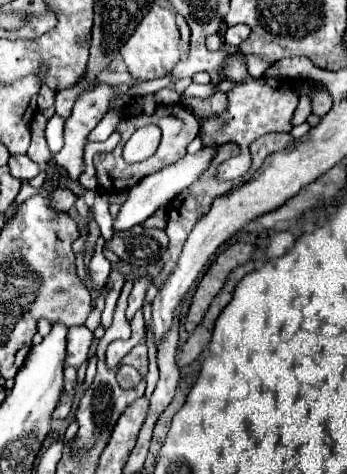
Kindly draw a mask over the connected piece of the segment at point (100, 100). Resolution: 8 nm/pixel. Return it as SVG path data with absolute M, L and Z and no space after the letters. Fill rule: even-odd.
M98 84L93 89L82 93L74 104L72 116L64 126L64 148L54 156L56 164L66 164L66 172L70 178L78 178L84 170L82 154L88 144L86 136L96 128L96 124L108 112L108 104L114 99L115 88L108 84Z

